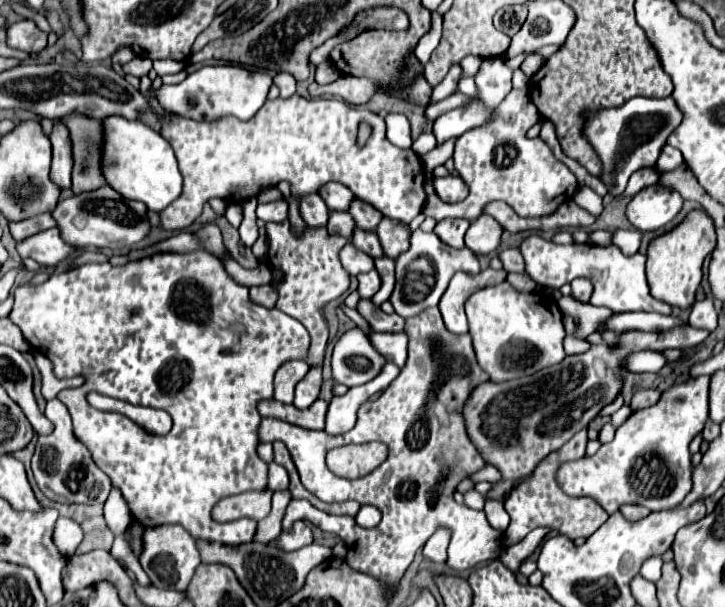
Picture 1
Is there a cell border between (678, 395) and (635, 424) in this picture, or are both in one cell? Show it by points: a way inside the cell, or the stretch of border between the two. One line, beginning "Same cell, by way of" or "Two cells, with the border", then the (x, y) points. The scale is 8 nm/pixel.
Same cell, by way of (658, 412)

